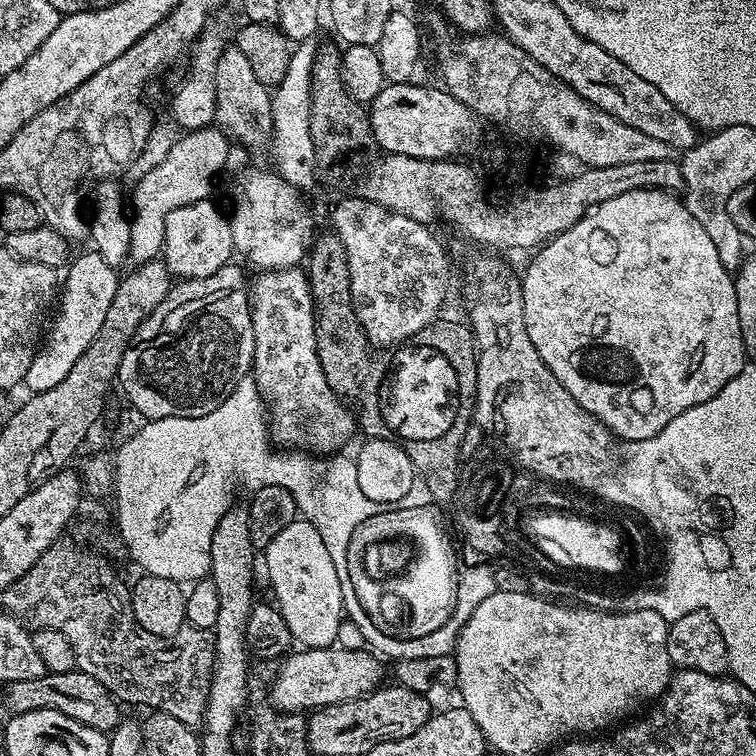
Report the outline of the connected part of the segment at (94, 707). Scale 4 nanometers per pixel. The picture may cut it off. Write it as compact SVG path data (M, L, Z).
M82 671L48 672L38 678L30 678L22 682L10 682L4 689L4 704L9 713L33 712L49 708L58 710L94 730L108 734L122 722L121 705L98 678L90 678L90 674Z

